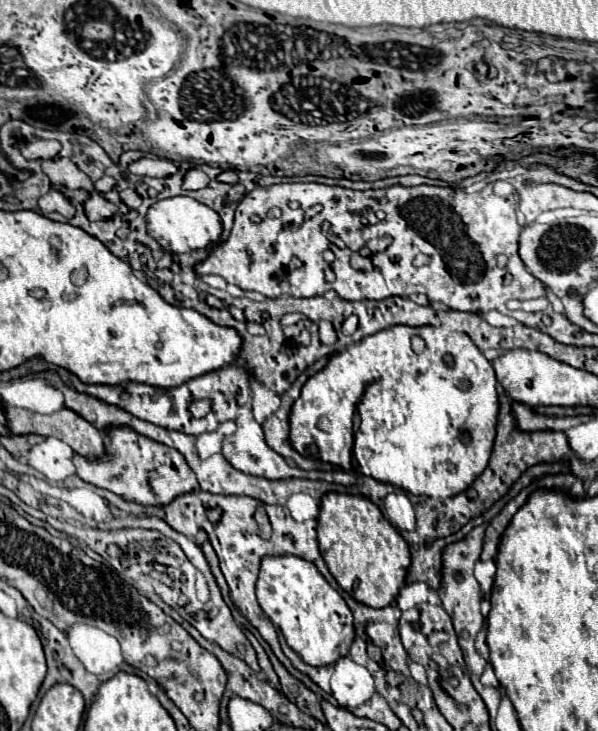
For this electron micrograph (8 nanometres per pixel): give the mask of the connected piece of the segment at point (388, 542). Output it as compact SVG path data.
M330 492L322 500L322 512L318 516L318 544L322 558L336 578L340 588L344 588L356 602L370 606L370 608L386 608L396 602L402 586L406 584L406 574L412 562L410 548L400 532L382 516L376 504L372 504L364 496L350 496L350 494L336 494Z

